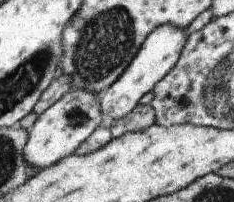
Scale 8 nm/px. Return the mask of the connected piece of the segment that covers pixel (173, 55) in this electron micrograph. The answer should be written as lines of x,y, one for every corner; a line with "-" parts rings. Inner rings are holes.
166,23
158,25
149,33
125,71
122,71
111,85
100,93
100,108
104,115
104,123
108,124
112,119
126,116
139,103
139,99
151,91
175,67
189,37
185,29

